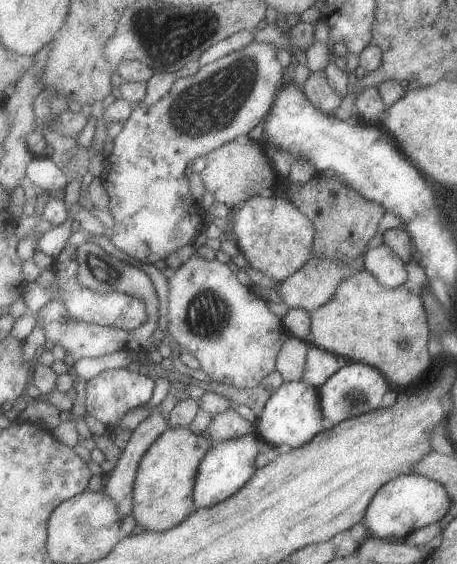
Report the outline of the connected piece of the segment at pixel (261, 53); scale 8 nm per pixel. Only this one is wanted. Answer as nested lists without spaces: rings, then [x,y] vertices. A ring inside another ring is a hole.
[[[256,40],[243,50],[231,53],[214,63],[205,65],[197,74],[188,76],[186,78],[178,78],[172,91],[168,96],[164,97],[162,101],[156,103],[156,105],[148,106],[146,104],[137,105],[133,111],[132,117],[125,123],[124,129],[118,137],[115,139],[116,147],[113,153],[108,157],[108,171],[105,171],[102,175],[102,183],[107,189],[107,193],[110,194],[110,200],[112,207],[112,215],[116,220],[116,226],[111,232],[114,243],[129,253],[133,258],[137,258],[146,264],[158,263],[158,261],[164,261],[168,259],[172,253],[180,251],[182,247],[186,245],[199,245],[203,238],[203,233],[208,227],[208,223],[205,224],[205,210],[202,208],[202,204],[198,202],[198,199],[194,197],[192,193],[192,185],[190,185],[190,173],[194,159],[198,157],[204,157],[209,155],[215,149],[238,139],[240,135],[249,135],[252,130],[255,130],[261,123],[267,121],[271,115],[271,111],[275,106],[275,101],[279,96],[279,92],[285,85],[285,75],[287,74],[287,68],[284,67],[283,61],[279,58],[279,47],[276,44],[269,44]]]

